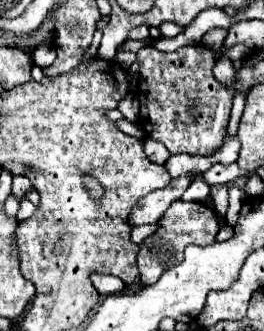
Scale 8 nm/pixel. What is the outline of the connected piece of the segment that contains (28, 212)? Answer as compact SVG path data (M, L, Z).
M22 199L22 201L20 201L20 209L18 209L16 219L22 223L22 221L26 221L26 219L34 217L34 213L36 213L36 207L34 207L28 199Z

